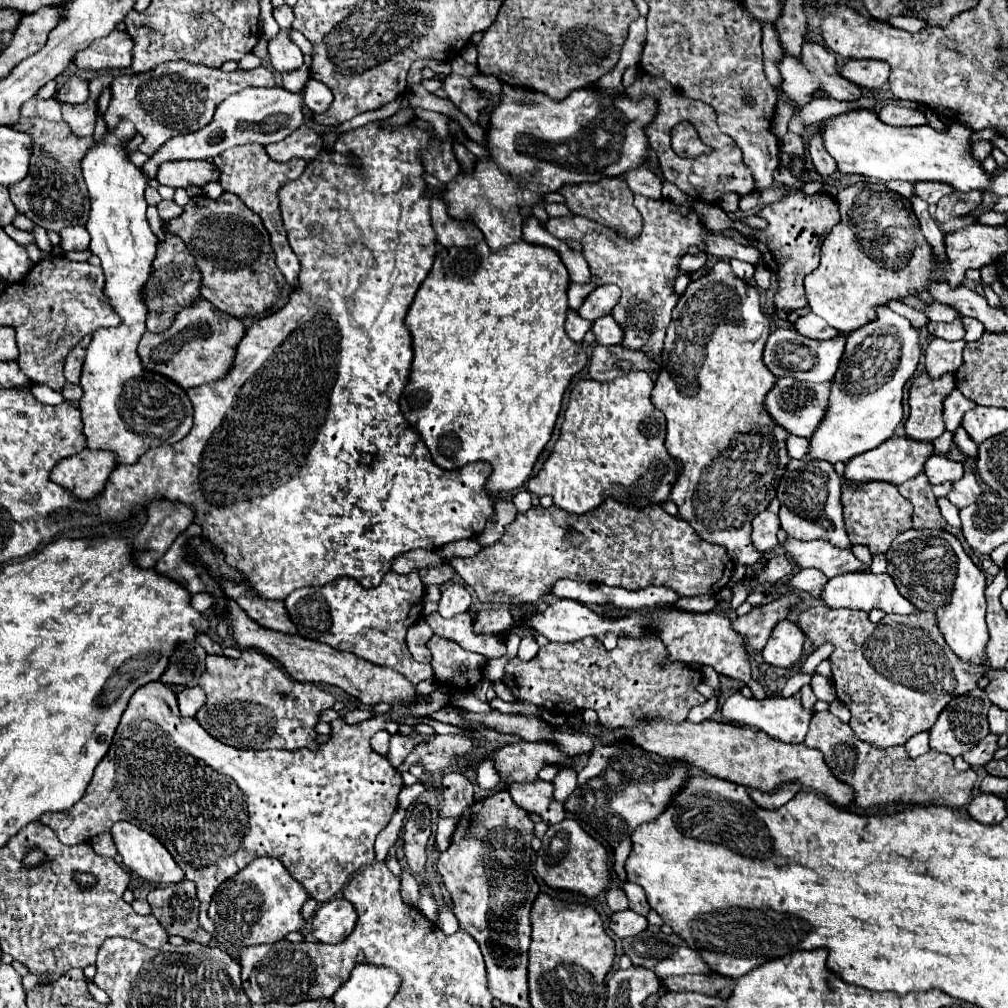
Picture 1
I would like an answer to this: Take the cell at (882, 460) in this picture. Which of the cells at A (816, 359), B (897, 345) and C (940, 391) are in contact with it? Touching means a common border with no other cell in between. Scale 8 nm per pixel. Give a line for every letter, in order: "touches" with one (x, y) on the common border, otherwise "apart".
A: apart
B: touches (871, 449)
C: touches (918, 440)

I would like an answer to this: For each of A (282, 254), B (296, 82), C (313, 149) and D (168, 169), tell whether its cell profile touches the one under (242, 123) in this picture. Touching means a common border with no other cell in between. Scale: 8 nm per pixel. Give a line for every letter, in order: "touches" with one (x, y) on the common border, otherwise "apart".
A: touches (240, 145)
B: touches (291, 91)
C: touches (285, 137)
D: touches (181, 160)

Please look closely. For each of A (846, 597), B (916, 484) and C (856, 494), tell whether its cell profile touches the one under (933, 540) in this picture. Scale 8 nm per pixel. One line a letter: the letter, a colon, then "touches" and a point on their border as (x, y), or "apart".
A: touches (899, 591)
B: touches (927, 529)
C: touches (895, 537)

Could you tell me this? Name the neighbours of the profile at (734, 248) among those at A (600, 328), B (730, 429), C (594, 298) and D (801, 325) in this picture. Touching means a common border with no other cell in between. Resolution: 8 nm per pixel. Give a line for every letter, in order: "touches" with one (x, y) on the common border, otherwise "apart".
A: touches (619, 326)
B: touches (668, 326)
C: touches (617, 286)
D: apart

